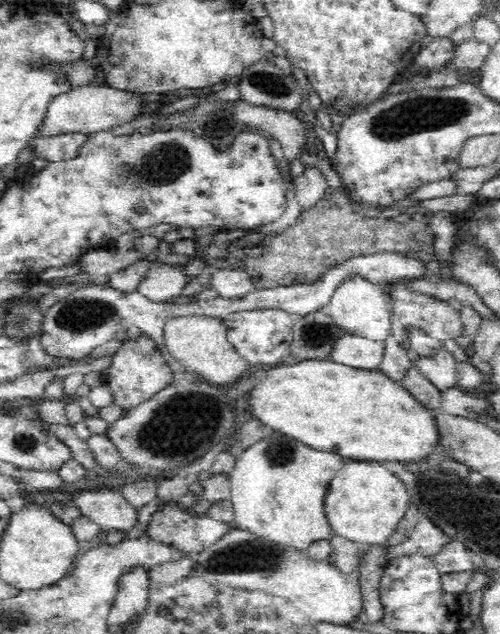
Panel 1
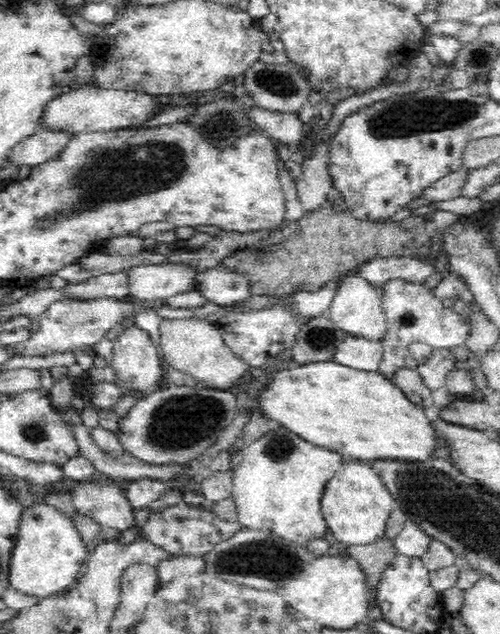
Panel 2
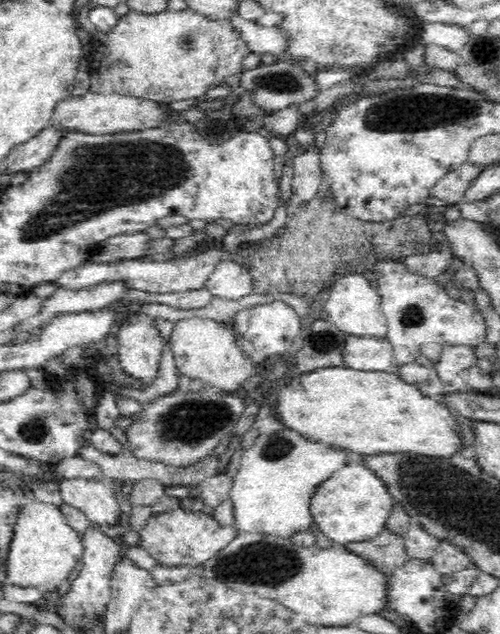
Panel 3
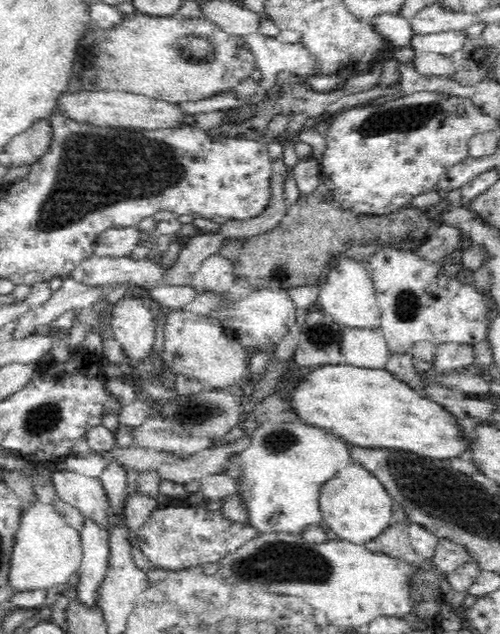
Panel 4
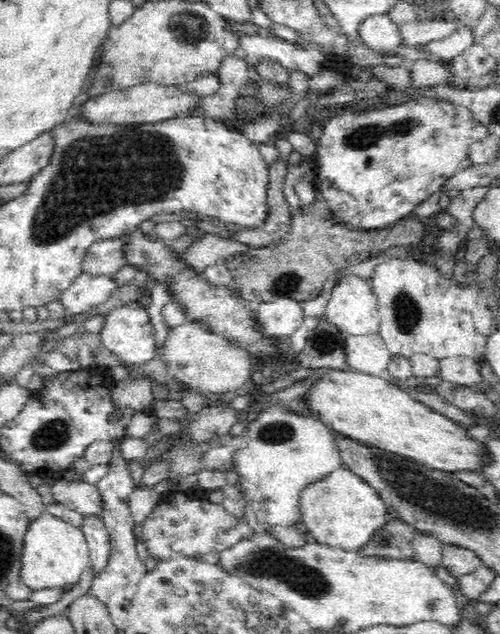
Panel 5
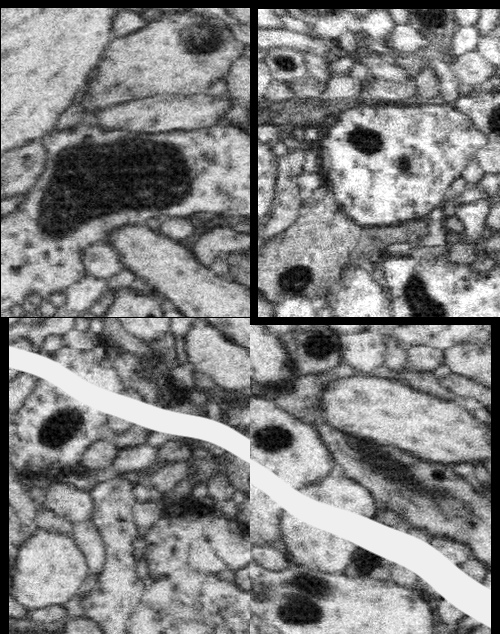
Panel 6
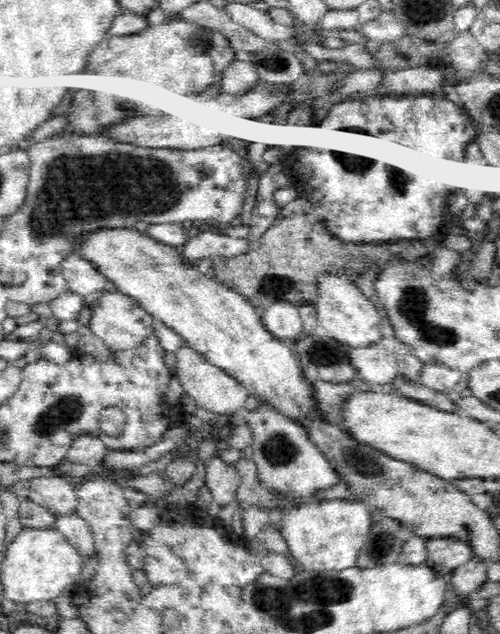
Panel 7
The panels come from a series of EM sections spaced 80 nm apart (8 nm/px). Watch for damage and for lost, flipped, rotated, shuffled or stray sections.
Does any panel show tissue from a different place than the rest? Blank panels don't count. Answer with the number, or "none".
none

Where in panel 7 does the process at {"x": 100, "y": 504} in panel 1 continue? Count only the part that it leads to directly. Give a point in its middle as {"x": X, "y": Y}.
{"x": 57, "y": 495}

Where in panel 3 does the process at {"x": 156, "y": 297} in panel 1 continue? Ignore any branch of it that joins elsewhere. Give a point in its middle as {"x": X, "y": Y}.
{"x": 190, "y": 273}

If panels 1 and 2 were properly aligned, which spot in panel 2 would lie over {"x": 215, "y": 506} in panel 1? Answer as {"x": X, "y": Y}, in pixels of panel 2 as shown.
{"x": 216, "y": 506}

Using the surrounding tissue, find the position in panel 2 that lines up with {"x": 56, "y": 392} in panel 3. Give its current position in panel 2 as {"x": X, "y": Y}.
{"x": 59, "y": 387}

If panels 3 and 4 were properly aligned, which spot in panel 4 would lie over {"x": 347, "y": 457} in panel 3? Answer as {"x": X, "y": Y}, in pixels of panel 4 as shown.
{"x": 351, "y": 454}

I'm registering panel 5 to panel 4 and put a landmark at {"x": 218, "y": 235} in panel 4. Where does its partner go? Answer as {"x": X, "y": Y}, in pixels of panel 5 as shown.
{"x": 223, "y": 245}

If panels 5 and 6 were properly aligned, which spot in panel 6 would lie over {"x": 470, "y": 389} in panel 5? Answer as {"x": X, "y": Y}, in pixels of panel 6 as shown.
{"x": 471, "y": 374}

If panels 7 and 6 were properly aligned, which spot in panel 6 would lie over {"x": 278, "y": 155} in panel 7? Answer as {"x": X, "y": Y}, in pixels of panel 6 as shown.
{"x": 294, "y": 142}

